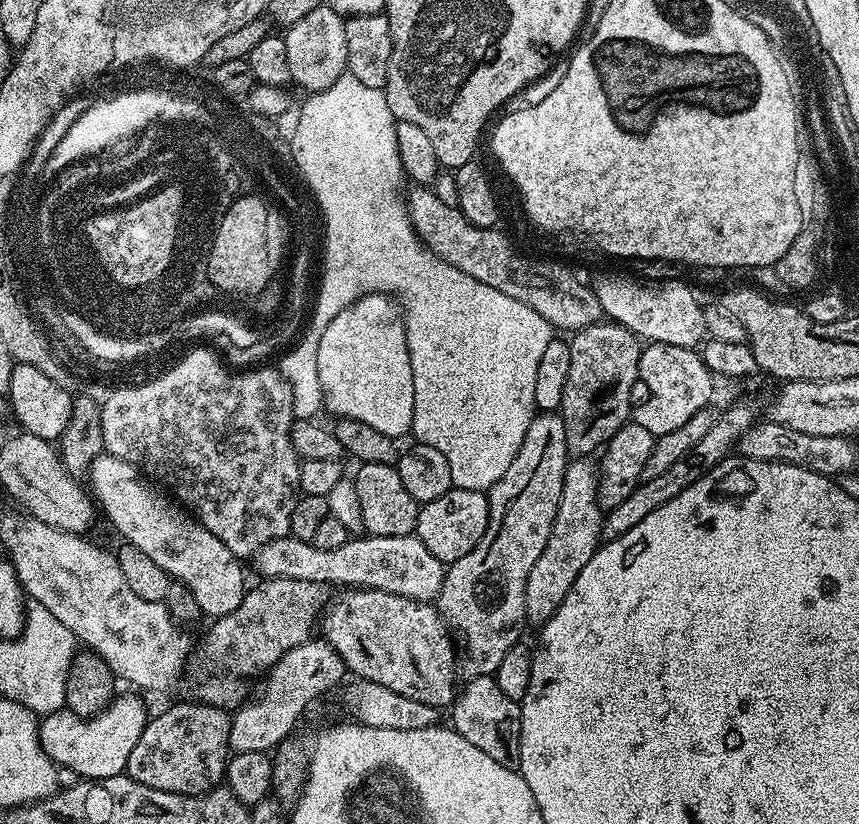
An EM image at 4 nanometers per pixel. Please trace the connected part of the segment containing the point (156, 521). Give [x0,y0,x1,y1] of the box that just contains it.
[86,454,246,618]

